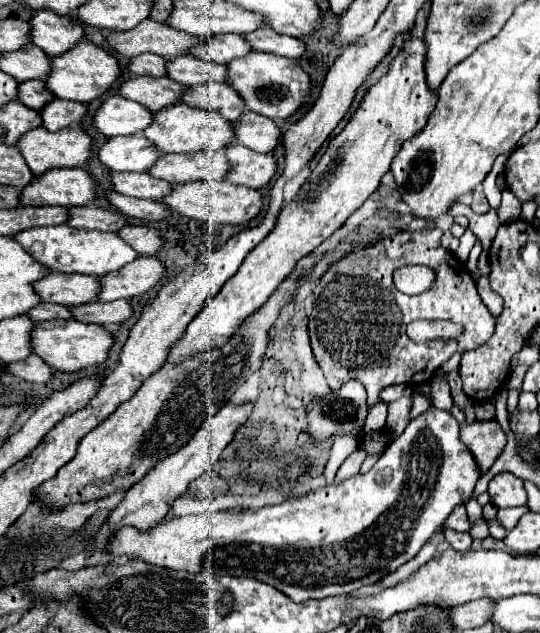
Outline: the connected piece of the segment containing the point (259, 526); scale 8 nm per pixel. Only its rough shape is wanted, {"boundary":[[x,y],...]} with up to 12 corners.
{"boundary":[[429,408],[365,474],[125,526],[103,552],[349,594],[415,558],[481,468]]}

